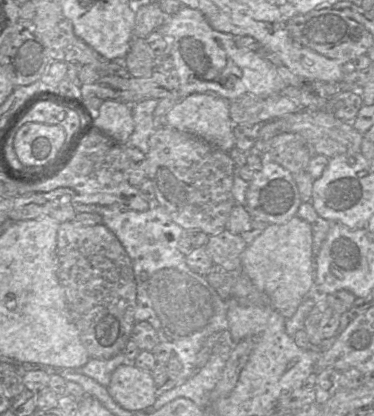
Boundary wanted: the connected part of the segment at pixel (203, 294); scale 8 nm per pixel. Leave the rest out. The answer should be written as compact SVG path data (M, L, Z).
M153 204L151 208L146 211L136 211L126 209L124 206L118 205L110 205L110 206L101 206L95 207L95 212L84 212L79 211L78 213L96 213L102 217L103 224L112 231L115 236L118 238L124 249L126 250L128 256L130 257L134 269L134 275L137 285L137 306L135 311L135 320L136 322L147 321L149 322L154 329L156 330L159 339L162 343L166 343L170 346L174 355L176 355L183 366L183 370L181 375L177 376L182 380L189 378L197 369L196 369L196 356L198 352L204 345L205 340L212 334L227 331L228 330L228 320L227 320L227 312L228 312L228 301L222 299L217 291L209 284L207 278L199 275L198 273L191 270L186 262L186 256L179 250L179 241L181 237L187 233L188 231L183 229L181 226L176 224L171 217L165 212L165 210L157 204Z

